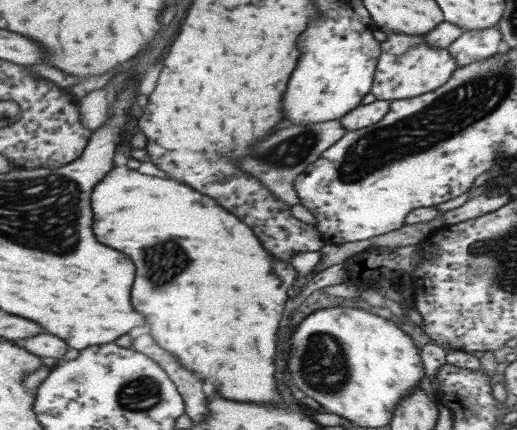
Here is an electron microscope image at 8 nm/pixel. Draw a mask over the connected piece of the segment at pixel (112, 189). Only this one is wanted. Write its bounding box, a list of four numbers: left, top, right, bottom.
[91,164,299,406]

